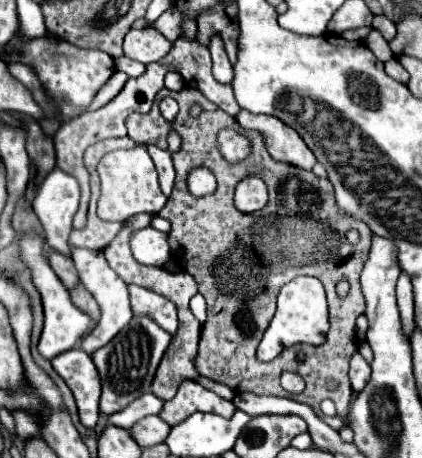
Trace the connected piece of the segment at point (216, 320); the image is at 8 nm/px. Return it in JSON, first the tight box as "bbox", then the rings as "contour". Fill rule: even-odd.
{"bbox":[126,87,372,429],"contour":[[[184,87],[182,91],[168,91],[162,89],[158,91],[154,105],[148,113],[132,113],[126,119],[126,127],[128,127],[128,137],[132,141],[144,143],[144,145],[158,145],[160,149],[168,151],[168,133],[176,131],[182,137],[182,147],[180,151],[172,153],[172,161],[174,161],[174,169],[176,169],[176,185],[172,195],[168,197],[168,203],[164,205],[164,209],[158,213],[160,217],[168,219],[172,223],[172,231],[168,235],[168,243],[172,249],[172,259],[174,263],[190,273],[194,277],[194,281],[198,283],[198,291],[204,295],[206,305],[208,305],[208,319],[202,325],[202,335],[200,335],[200,345],[198,345],[198,353],[196,353],[196,371],[208,379],[214,379],[218,383],[228,385],[230,389],[234,389],[236,393],[256,393],[256,395],[274,395],[274,397],[290,397],[298,403],[304,403],[308,407],[314,409],[314,413],[332,429],[340,429],[344,425],[344,415],[348,413],[348,399],[350,399],[350,381],[348,381],[348,363],[350,357],[358,351],[358,339],[356,339],[356,319],[358,315],[362,315],[366,311],[366,301],[360,289],[360,271],[368,259],[368,251],[372,245],[372,233],[368,229],[368,225],[346,217],[346,213],[340,213],[340,209],[336,207],[334,201],[334,189],[330,185],[328,179],[318,179],[316,175],[312,175],[312,171],[304,171],[300,167],[294,165],[284,165],[274,161],[262,141],[262,135],[256,131],[246,131],[240,129],[238,121],[234,117],[230,117],[228,113],[224,113],[218,105],[214,105],[212,101],[208,101],[198,89],[194,87]],[[164,97],[174,97],[180,105],[180,113],[178,117],[170,123],[166,121],[160,111],[158,111],[158,103]],[[192,103],[202,105],[202,115],[200,117],[190,117],[188,109]],[[220,129],[236,129],[238,133],[242,133],[250,143],[252,143],[252,153],[240,161],[238,165],[228,163],[222,153],[218,151],[218,131]],[[192,167],[208,167],[216,181],[218,187],[212,195],[206,197],[192,197],[186,189],[186,173]],[[244,177],[260,177],[264,179],[266,187],[268,187],[268,203],[264,209],[256,211],[256,213],[242,213],[234,207],[234,187],[238,185],[238,181],[242,181]],[[348,229],[358,229],[360,231],[360,243],[358,245],[348,245],[346,243],[346,231]],[[298,275],[312,275],[318,277],[324,283],[326,295],[328,295],[328,307],[330,307],[330,331],[326,337],[324,345],[294,345],[284,350],[276,361],[270,363],[260,363],[256,361],[254,353],[256,353],[256,345],[260,343],[260,337],[264,335],[264,329],[268,327],[270,319],[274,317],[276,311],[276,297],[282,285],[286,285],[288,281],[292,281]],[[340,281],[348,281],[350,283],[350,291],[346,297],[338,297],[336,293],[336,285]],[[300,352],[304,352],[304,361],[300,359]],[[284,371],[292,371],[298,373],[304,381],[306,381],[306,389],[300,395],[290,395],[280,387],[280,375]],[[328,381],[334,381],[338,387],[330,389]],[[324,399],[332,399],[336,405],[336,415],[334,417],[326,417],[320,411],[320,401]]]}

